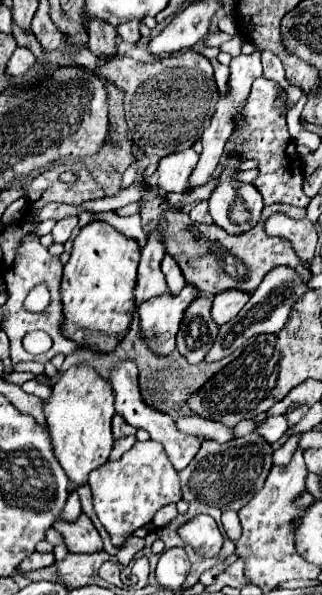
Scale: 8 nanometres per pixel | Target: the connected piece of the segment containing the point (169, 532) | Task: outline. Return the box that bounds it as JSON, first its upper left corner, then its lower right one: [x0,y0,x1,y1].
[144,432,274,572]

